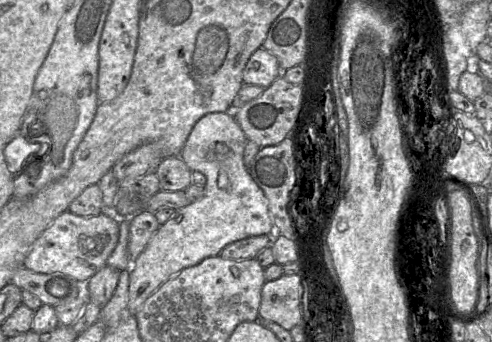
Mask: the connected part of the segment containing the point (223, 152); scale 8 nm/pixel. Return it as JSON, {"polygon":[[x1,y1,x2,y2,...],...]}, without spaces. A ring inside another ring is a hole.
{"polygon":[[230,111,206,114,194,125,180,157,191,171,199,171,206,176,204,194,175,210,132,262,128,308,134,316,163,283,184,268,220,255,224,247,233,242,274,234,268,200,244,163,246,142,245,133]]}

